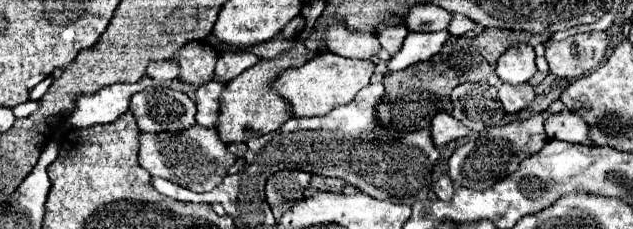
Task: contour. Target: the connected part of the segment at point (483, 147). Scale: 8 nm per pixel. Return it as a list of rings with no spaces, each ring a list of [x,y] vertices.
[[[537,115],[525,119],[525,121],[513,121],[501,127],[493,127],[487,133],[479,135],[475,141],[469,141],[455,149],[455,153],[449,159],[449,177],[453,179],[455,187],[469,187],[469,189],[489,189],[497,181],[505,179],[507,175],[515,173],[519,169],[519,163],[525,157],[531,157],[543,149],[547,143],[547,133],[543,129],[543,119]]]

